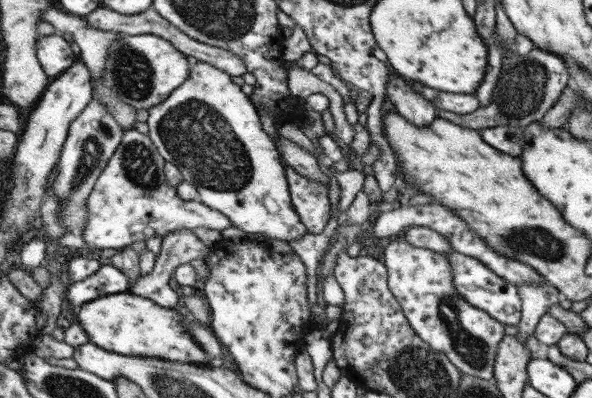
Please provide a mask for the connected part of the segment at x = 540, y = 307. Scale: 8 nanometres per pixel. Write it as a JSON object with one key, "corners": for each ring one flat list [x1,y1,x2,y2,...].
{"corners":[[547,282,523,283,516,287,521,299,521,316,516,325,515,338,527,346,526,339,533,335,539,317,546,314,549,305,558,303,561,296,559,291]]}

